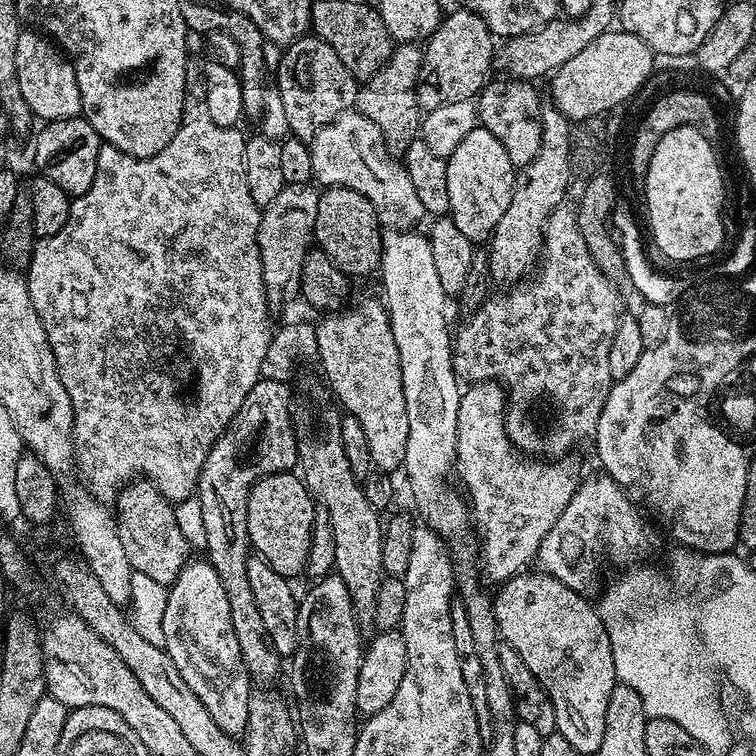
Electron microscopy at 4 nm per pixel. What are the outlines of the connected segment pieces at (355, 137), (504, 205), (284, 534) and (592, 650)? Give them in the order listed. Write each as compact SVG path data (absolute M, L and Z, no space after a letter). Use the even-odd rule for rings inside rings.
M343 120L323 132L312 148L312 157L316 163L316 175L321 181L325 180L325 185L358 190L372 198L378 204L378 210L382 210L382 218L389 233L410 236L413 240L424 243L431 241L434 227L432 216L426 214L422 202L418 202L418 194L414 194L411 186L404 185L403 188L402 185L396 184L375 132L363 120Z
M478 126L458 145L458 150L447 159L450 170L451 223L466 234L474 246L487 245L488 239L498 230L506 210L514 202L514 190L518 179L518 169L506 155L502 142L486 126Z
M291 471L262 474L246 494L247 539L260 551L270 570L274 570L274 574L286 582L292 582L295 576L303 574L304 568L309 567L312 529L309 489L292 475Z
M551 582L526 583L530 584L516 584L513 588L505 587L503 589L499 604L501 637L507 643L512 644L514 650L518 650L518 654L522 654L522 658L526 658L526 666L530 666L530 670L536 675L538 682L542 682L546 694L550 694L550 702L554 702L556 727L559 728L562 734L566 734L566 739L570 742L570 746L574 746L577 754L584 754L584 752L588 752L588 754L595 753L602 742L602 730L606 726L606 702L610 698L610 686L614 686L614 682L618 678L614 648L610 642L608 626L604 622L603 615L593 605L586 603L580 596L575 596L573 592L568 592L565 588L560 588Z

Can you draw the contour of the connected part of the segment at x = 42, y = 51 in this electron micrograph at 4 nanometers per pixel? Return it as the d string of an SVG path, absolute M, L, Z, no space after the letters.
M40 26L32 27L36 28L21 27L18 42L14 46L18 62L18 79L22 81L22 94L26 102L30 102L30 106L34 106L36 115L44 120L83 112L84 99L80 69L69 57L68 60L64 57L65 49L51 31Z

